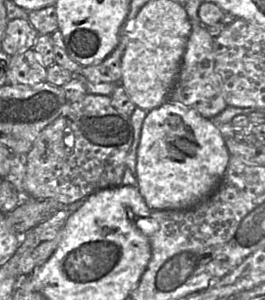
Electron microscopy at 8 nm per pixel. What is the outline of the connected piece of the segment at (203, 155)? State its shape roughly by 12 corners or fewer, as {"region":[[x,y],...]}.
{"region":[[167,101],[147,112],[138,189],[151,210],[209,198],[230,154],[218,127]]}

